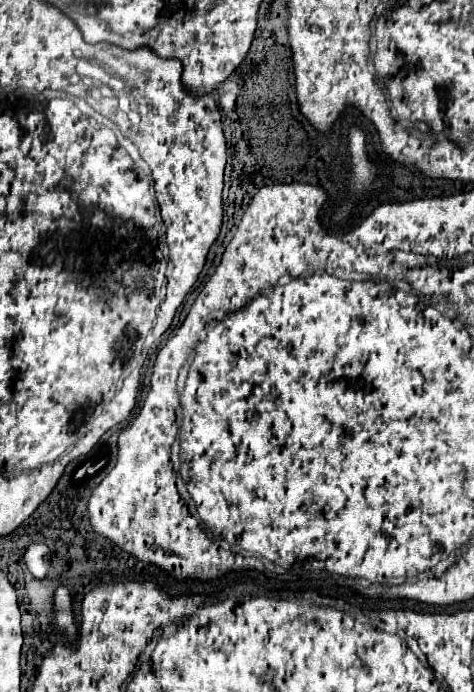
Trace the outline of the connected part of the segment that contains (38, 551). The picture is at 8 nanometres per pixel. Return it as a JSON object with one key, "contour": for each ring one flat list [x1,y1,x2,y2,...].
{"contour":[[30,544,24,552,24,562,30,574,42,580,50,570,50,550,46,544]]}

